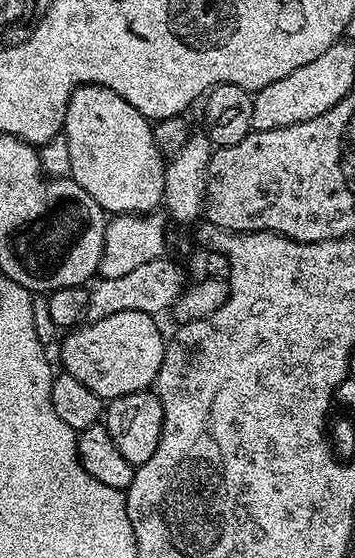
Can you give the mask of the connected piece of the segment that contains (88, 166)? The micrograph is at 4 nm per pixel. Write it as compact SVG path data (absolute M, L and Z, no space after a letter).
M97 84L76 88L66 106L62 135L70 148L71 180L105 213L152 214L161 207L166 160L154 142L152 124L126 98Z

